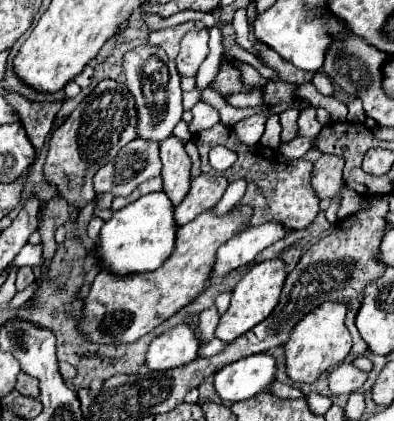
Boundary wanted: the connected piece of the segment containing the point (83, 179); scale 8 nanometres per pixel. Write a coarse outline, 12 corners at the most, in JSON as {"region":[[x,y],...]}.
{"region":[[100,81],[54,131],[46,179],[74,209],[138,137],[124,83]]}

